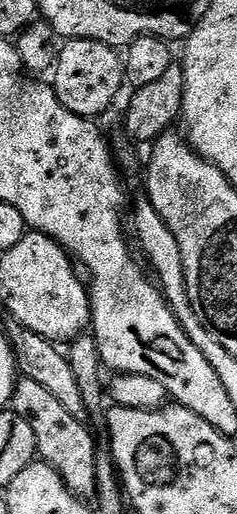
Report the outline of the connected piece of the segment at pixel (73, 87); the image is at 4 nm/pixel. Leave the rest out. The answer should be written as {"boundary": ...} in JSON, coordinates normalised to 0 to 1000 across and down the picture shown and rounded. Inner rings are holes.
{"boundary":[[[371,76],[283,78],[278,88],[241,97],[236,117],[219,128],[219,144],[228,142],[228,158],[219,156],[219,171],[228,183],[253,193],[253,200],[270,208],[287,208],[287,216],[304,216],[342,228],[414,232],[414,226],[477,200],[498,189],[498,179],[523,173],[523,119],[506,109],[502,97],[473,88],[443,88],[418,80],[376,80]]]}

